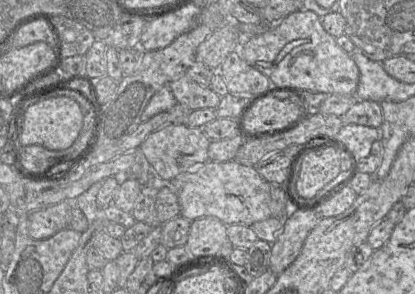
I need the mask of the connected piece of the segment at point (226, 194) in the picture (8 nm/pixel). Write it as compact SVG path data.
M234 160L228 162L207 161L192 171L179 174L169 183L161 184L168 184L174 190L180 206L180 216L190 222L202 217L215 217L226 226L252 226L271 217L270 184L261 177L254 166L245 166Z

